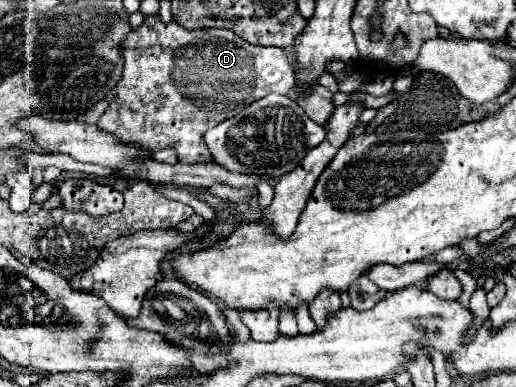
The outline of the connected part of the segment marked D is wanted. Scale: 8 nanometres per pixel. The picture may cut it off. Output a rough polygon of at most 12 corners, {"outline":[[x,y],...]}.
{"outline":[[144,18],[78,120],[210,162],[202,140],[270,92],[284,48]]}

